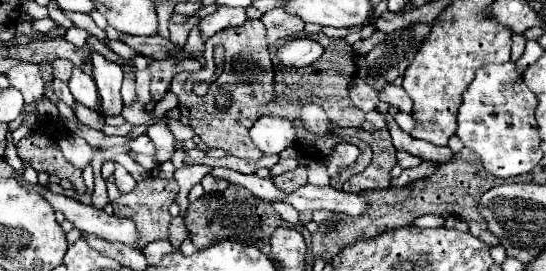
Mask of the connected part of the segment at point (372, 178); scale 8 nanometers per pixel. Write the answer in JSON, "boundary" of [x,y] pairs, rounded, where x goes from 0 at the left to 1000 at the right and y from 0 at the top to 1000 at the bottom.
{"boundary":[[[628,472],[625,502],[654,502],[668,517],[683,546],[683,590],[679,605],[665,627],[665,657],[639,657],[628,679],[632,708],[661,708],[661,701],[690,701],[690,694],[709,694],[716,664],[716,627],[727,605],[723,583],[723,539],[716,524],[712,480],[690,480],[690,487],[665,487],[650,472]]]}

